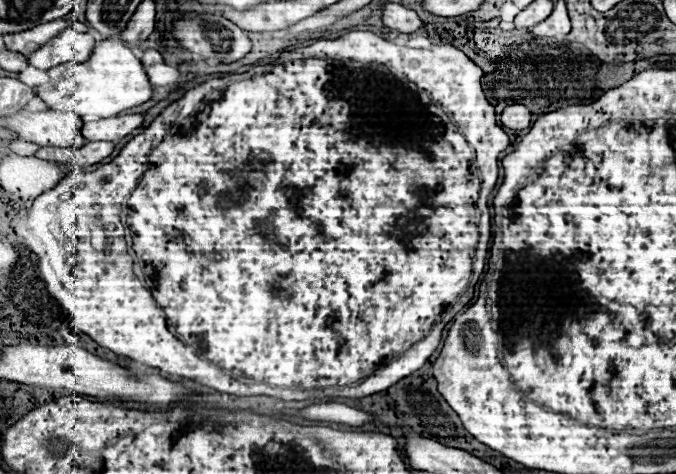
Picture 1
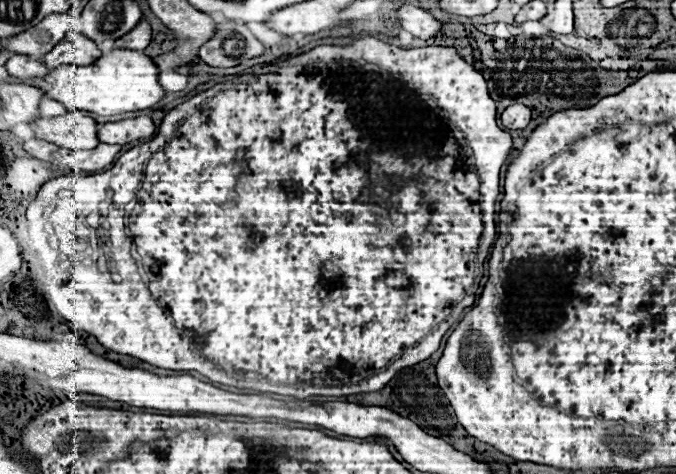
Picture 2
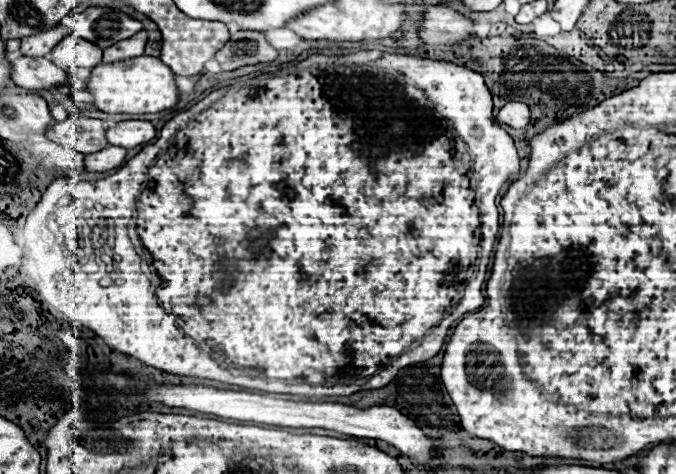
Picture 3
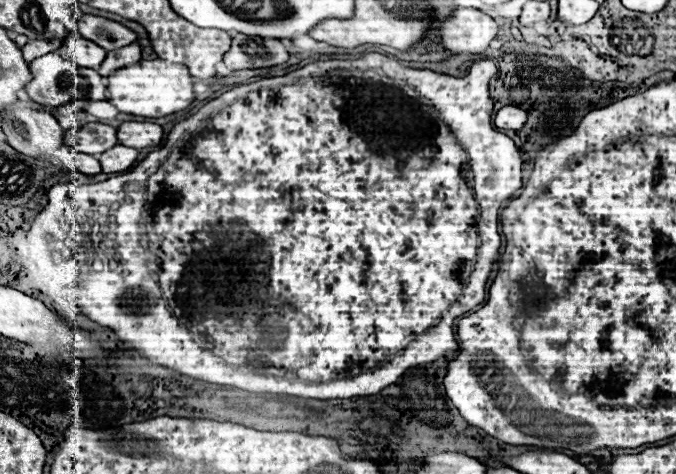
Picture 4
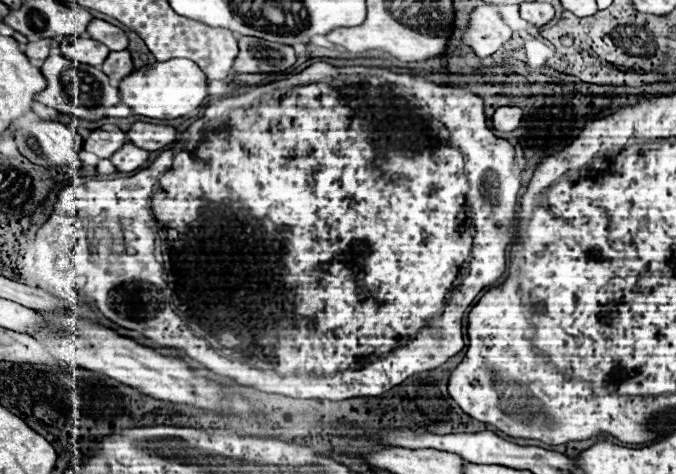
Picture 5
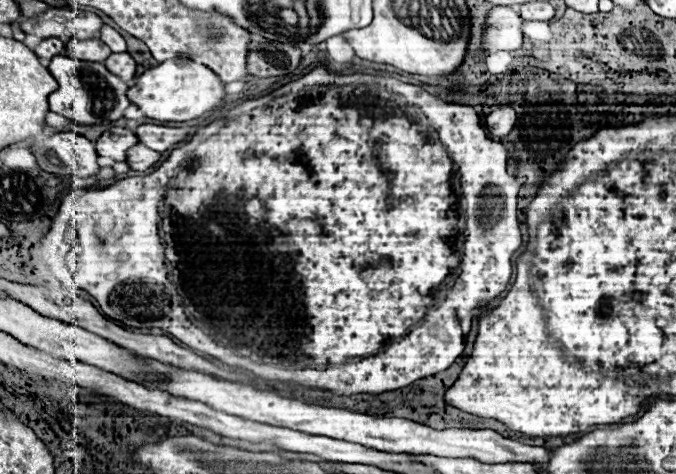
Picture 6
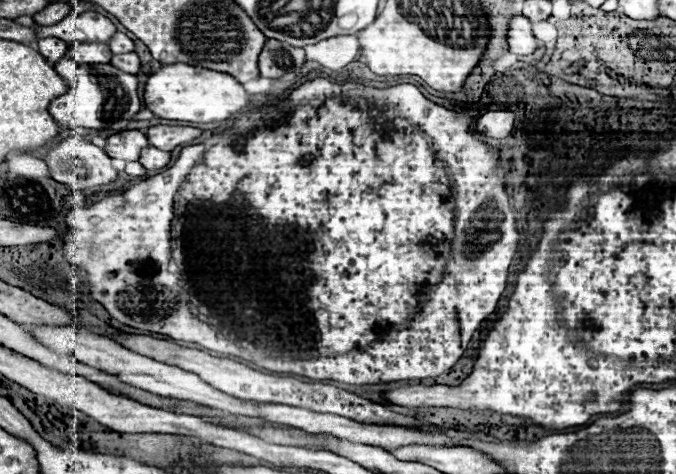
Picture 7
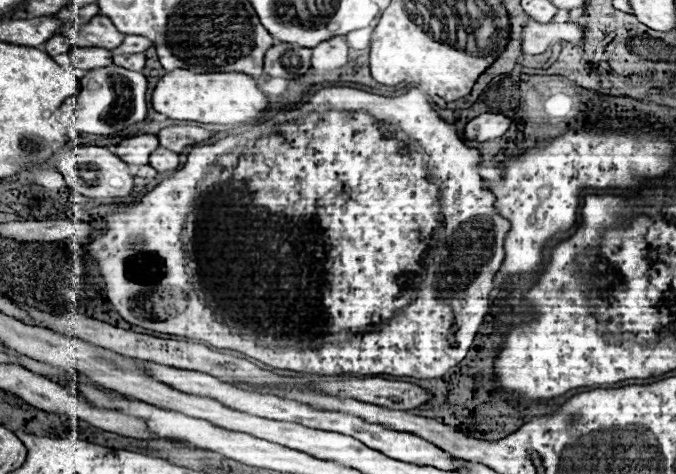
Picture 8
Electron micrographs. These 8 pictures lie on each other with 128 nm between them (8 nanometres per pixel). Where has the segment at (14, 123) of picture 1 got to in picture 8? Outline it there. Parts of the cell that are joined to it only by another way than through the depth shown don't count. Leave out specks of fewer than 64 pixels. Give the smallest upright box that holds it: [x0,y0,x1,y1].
[114,134,160,166]

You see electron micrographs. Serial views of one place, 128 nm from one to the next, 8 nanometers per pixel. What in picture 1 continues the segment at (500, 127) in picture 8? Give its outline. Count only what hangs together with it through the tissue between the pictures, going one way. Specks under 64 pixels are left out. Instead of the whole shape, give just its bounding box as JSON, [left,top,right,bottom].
[500,104,530,130]

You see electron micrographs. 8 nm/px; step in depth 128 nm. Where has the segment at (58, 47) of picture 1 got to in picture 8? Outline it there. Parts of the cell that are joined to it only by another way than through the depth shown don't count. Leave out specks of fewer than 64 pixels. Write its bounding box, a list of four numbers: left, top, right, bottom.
[70,46,112,70]

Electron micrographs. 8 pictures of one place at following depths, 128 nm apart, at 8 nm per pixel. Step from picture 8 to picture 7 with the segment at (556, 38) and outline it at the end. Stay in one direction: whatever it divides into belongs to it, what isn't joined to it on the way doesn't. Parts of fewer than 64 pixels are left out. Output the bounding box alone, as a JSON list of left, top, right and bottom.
[508,16,538,56]

